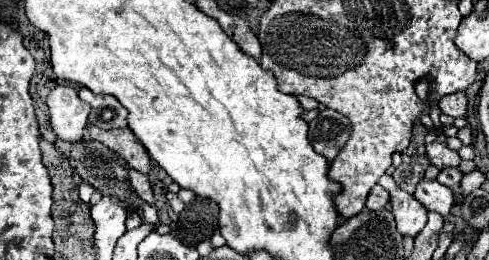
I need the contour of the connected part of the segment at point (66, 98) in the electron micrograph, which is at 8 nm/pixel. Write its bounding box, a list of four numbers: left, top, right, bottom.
[45,84,91,142]

